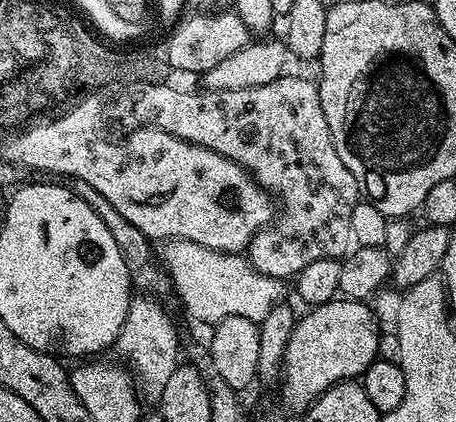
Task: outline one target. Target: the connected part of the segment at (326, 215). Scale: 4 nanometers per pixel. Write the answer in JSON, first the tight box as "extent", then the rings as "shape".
{"extent":[128,76,362,280],"shape":[[[285,76],[274,80],[270,84],[262,84],[262,88],[238,88],[238,92],[218,92],[217,90],[205,89],[197,89],[198,91],[180,91],[168,85],[149,86],[147,84],[140,84],[132,88],[132,91],[128,94],[128,110],[132,113],[132,118],[136,121],[136,124],[140,126],[155,126],[158,130],[165,130],[174,136],[178,136],[184,142],[198,144],[202,148],[210,148],[214,152],[218,152],[222,156],[234,160],[239,166],[249,171],[252,177],[256,179],[256,183],[263,190],[268,191],[278,203],[278,220],[273,221],[271,224],[265,226],[264,229],[259,230],[252,238],[252,242],[246,251],[248,261],[251,262],[253,268],[259,274],[274,276],[281,280],[292,280],[302,272],[302,268],[306,268],[306,264],[314,264],[314,260],[326,260],[327,258],[343,259],[349,253],[350,243],[352,242],[350,212],[354,212],[354,204],[361,201],[362,191],[359,184],[354,180],[350,168],[346,168],[346,164],[342,164],[342,159],[338,156],[338,152],[334,148],[334,140],[330,136],[330,124],[326,124],[326,112],[322,112],[320,87],[313,79],[311,82],[308,78],[291,78],[291,76]]]}

